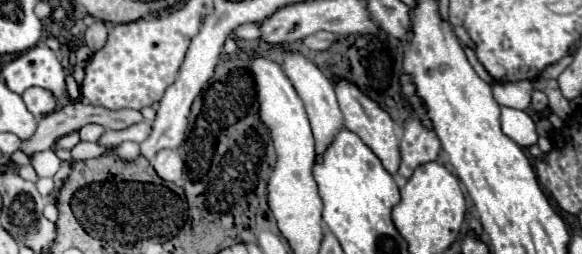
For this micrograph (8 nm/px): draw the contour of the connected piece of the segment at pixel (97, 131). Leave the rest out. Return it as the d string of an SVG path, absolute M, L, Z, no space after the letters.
M86 124L86 126L82 126L82 128L78 130L80 140L88 140L88 142L96 142L104 132L106 132L106 130L104 130L102 126L98 126L98 124Z

